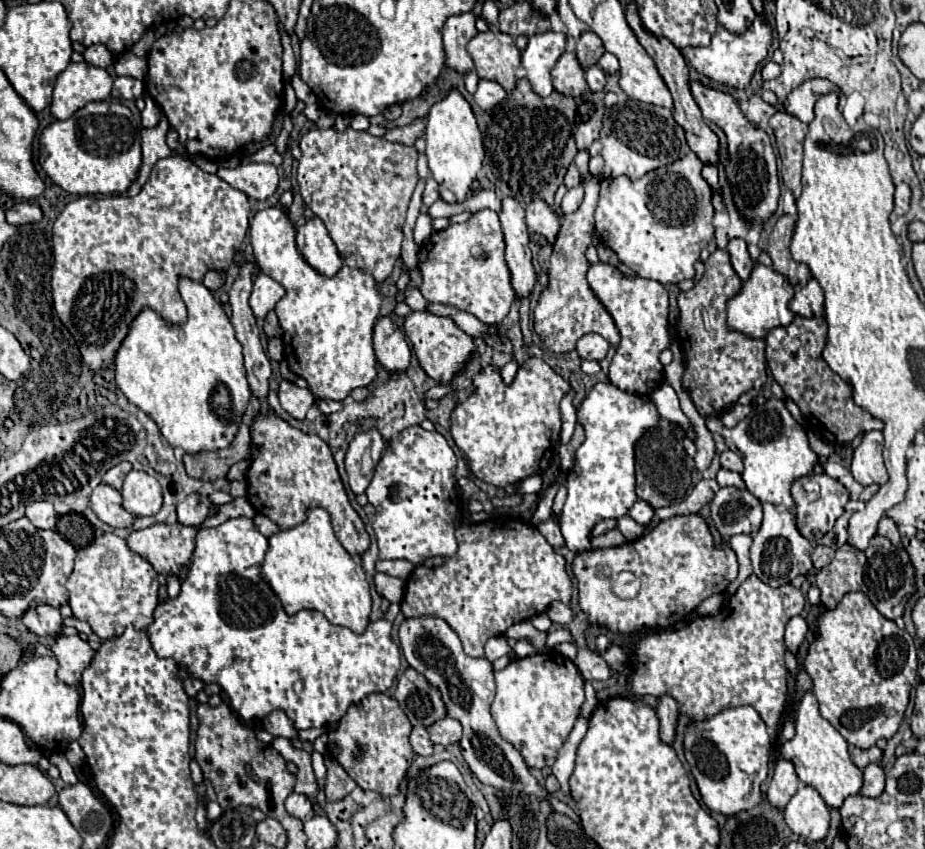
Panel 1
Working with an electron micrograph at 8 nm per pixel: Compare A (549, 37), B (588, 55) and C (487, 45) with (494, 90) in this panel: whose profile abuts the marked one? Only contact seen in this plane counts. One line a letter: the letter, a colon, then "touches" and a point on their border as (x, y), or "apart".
A: apart
B: apart
C: touches (496, 82)

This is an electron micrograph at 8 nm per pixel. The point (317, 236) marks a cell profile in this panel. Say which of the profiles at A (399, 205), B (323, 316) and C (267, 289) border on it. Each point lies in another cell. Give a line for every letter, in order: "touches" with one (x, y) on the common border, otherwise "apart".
A: touches (331, 239)
B: touches (309, 264)
C: apart

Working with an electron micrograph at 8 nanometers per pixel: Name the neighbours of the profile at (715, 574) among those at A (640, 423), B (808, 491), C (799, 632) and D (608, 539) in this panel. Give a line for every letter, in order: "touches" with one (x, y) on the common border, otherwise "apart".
A: touches (583, 550)
B: apart
C: apart
D: touches (609, 546)

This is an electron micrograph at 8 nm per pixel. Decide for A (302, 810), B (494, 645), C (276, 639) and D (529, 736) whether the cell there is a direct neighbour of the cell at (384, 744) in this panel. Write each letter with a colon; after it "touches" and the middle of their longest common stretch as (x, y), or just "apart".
A: apart
B: apart
C: touches (357, 702)
D: apart

